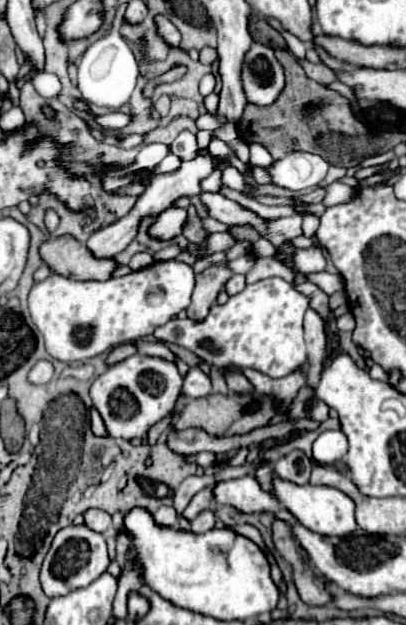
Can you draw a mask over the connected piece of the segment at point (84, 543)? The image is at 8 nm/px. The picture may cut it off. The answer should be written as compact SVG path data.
M67 525L65 529L57 531L57 537L53 537L49 553L45 555L45 561L41 565L41 587L47 597L61 597L67 595L73 589L87 587L93 583L109 565L109 551L105 537L101 533L91 531L87 525Z

